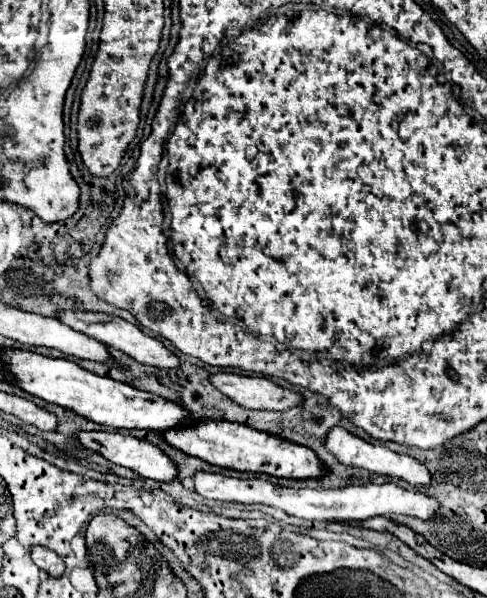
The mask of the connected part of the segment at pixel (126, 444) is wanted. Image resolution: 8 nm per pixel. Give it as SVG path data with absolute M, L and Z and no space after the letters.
M79 432L77 440L85 448L99 452L103 458L111 460L113 464L119 464L119 466L133 470L141 478L149 478L149 480L157 480L157 482L173 482L179 476L175 462L167 454L163 454L157 446L143 442L143 440L137 440L133 436L125 436L119 432L117 434L113 434L113 432Z

